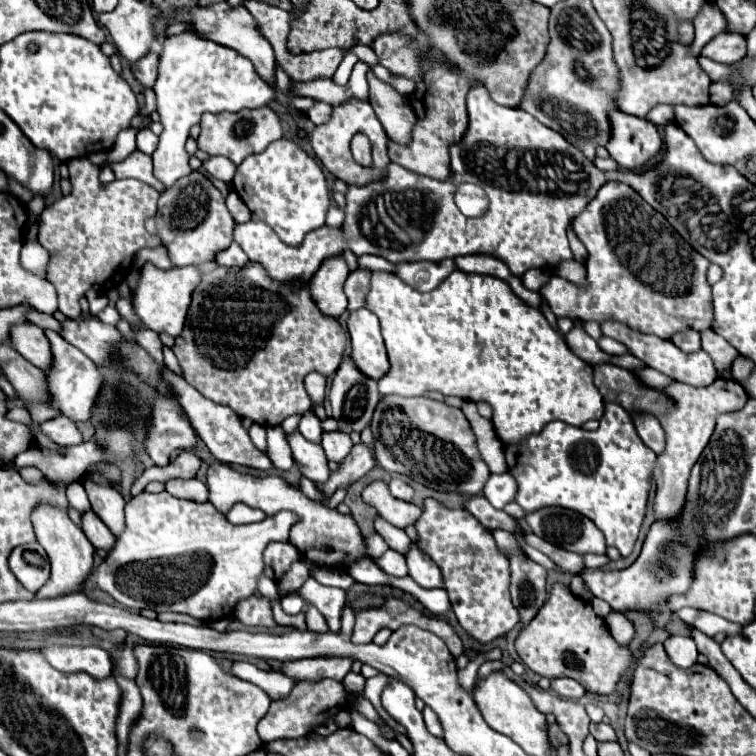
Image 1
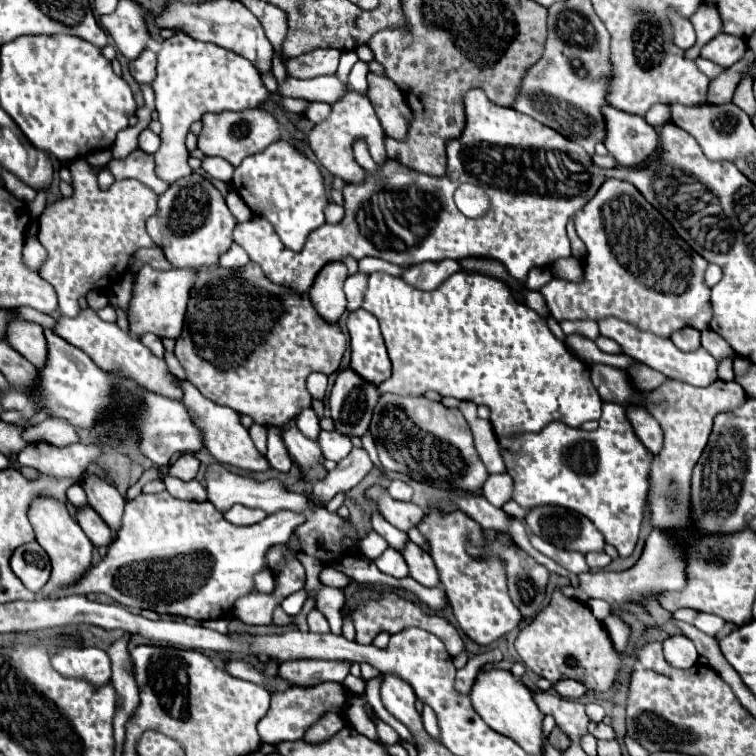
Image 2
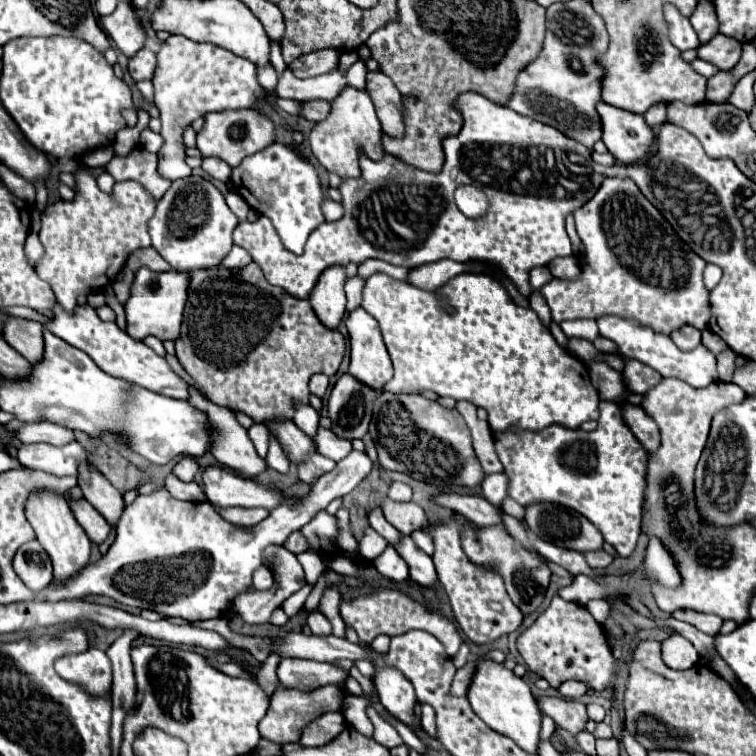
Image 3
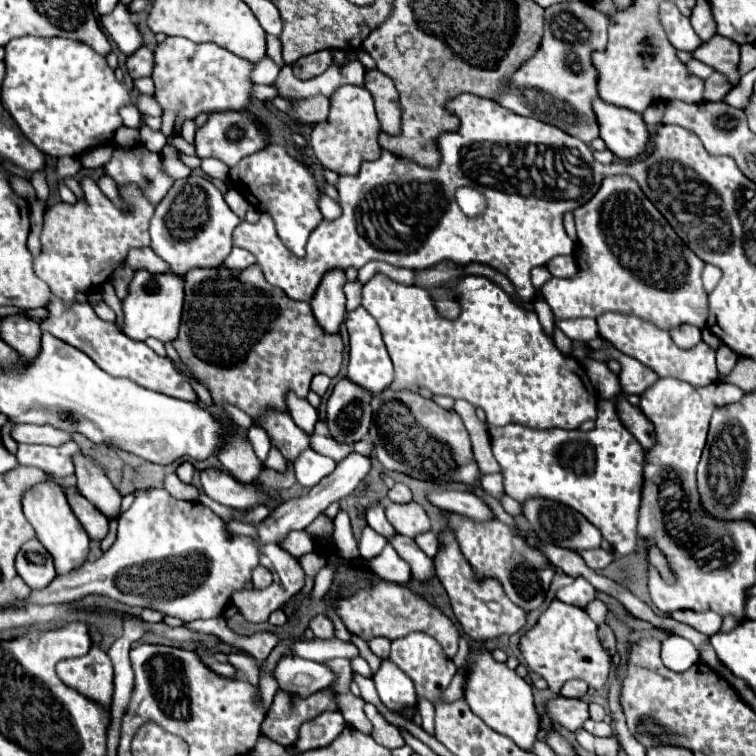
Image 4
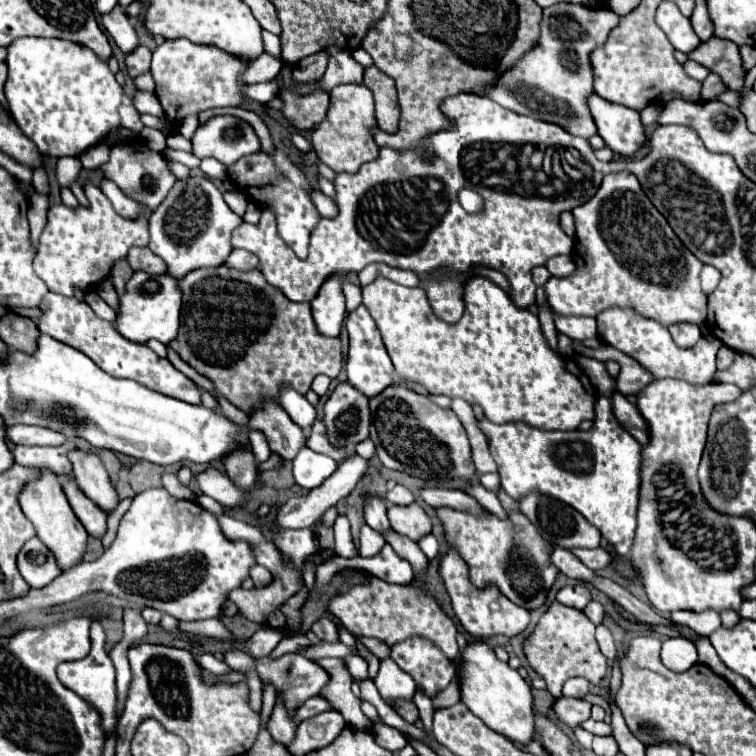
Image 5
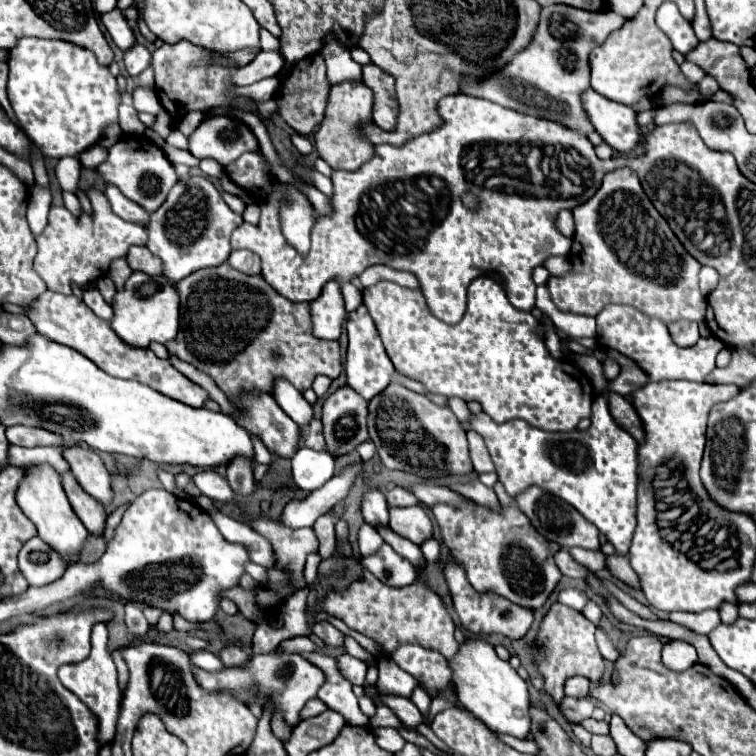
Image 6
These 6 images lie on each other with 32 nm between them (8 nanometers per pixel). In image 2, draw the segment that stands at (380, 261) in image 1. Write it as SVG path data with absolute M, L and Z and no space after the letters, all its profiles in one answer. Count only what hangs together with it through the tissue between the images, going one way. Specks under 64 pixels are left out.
M362 258L358 260L358 270L364 274L372 274L372 272L386 272L392 276L400 276L400 266L394 266L386 260L380 258Z

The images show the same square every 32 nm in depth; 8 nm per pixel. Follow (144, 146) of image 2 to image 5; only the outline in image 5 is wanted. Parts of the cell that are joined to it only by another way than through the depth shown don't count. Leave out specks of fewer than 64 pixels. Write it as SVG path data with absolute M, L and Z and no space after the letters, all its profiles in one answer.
M142 128L140 136L146 140L146 144L150 146L150 150L158 150L162 152L166 148L166 136L160 130L152 130L152 128Z

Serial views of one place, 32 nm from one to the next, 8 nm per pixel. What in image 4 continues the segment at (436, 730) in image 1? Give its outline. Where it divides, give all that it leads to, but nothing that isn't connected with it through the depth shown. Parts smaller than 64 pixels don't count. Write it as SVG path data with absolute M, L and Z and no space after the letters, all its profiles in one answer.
M417 698L416 706L419 709L419 713L422 719L421 727L430 734L430 736L434 736L434 717L435 717L435 709L431 702L426 699Z

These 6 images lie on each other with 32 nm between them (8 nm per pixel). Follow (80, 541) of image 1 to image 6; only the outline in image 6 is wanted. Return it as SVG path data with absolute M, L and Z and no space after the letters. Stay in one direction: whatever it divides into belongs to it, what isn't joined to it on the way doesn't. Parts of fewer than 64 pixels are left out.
M50 466L28 468L28 476L18 486L16 500L18 500L18 506L22 508L22 512L26 514L26 518L30 518L34 522L38 536L60 554L64 564L70 566L72 562L76 562L82 552L82 546L88 538L88 532L86 532L84 524L78 520L78 516L74 514L64 490L62 490L60 474L56 474L56 470L52 470Z

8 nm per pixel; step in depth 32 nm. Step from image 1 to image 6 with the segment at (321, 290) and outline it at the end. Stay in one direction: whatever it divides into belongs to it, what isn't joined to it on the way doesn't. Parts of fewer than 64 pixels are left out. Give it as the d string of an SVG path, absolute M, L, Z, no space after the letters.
M328 282L322 288L320 298L310 302L310 312L312 312L314 334L318 338L336 340L340 336L346 310L338 282Z

